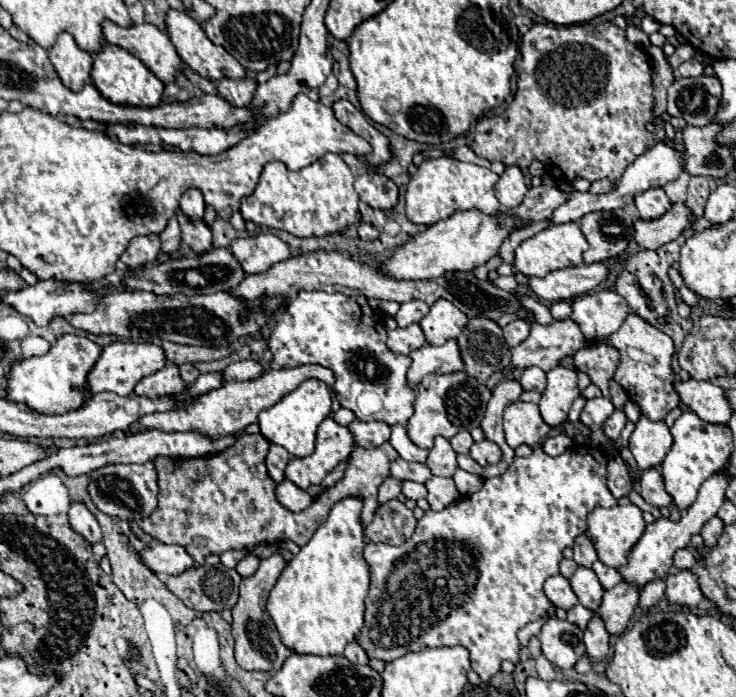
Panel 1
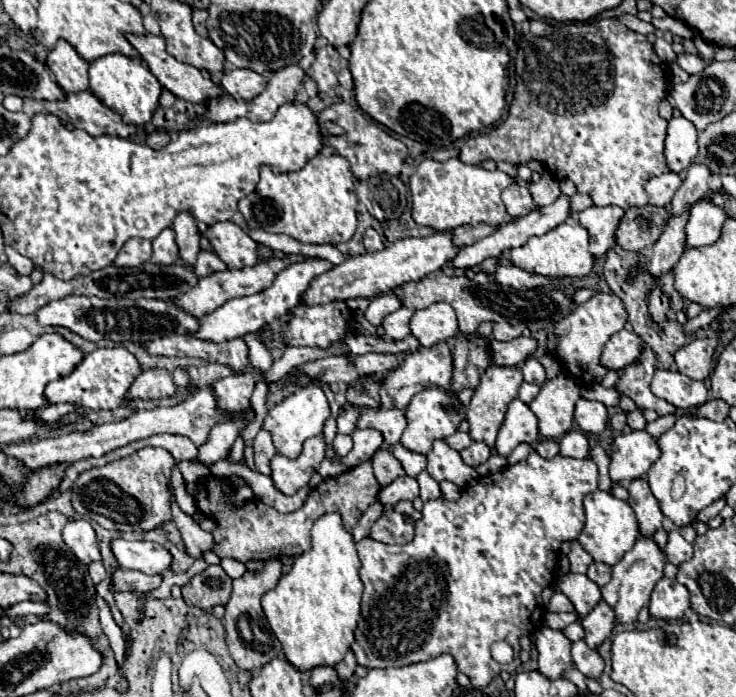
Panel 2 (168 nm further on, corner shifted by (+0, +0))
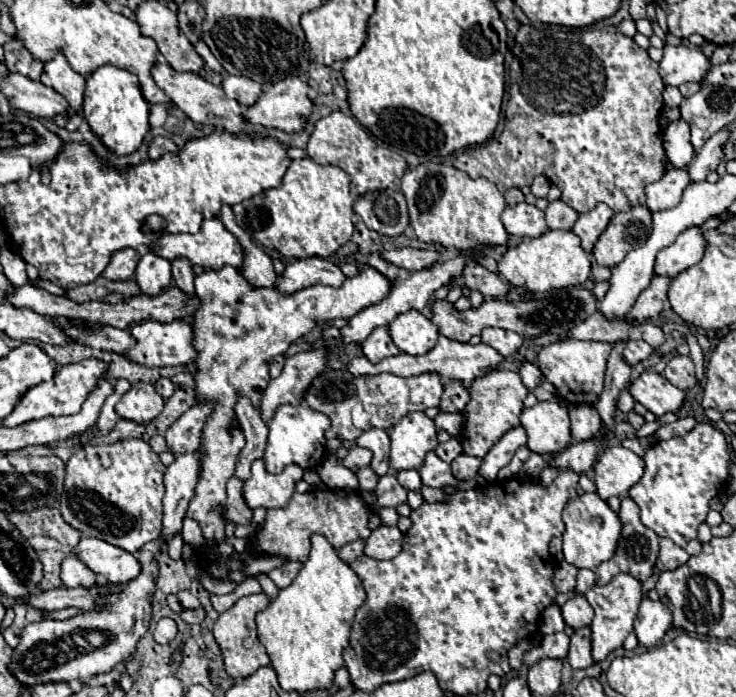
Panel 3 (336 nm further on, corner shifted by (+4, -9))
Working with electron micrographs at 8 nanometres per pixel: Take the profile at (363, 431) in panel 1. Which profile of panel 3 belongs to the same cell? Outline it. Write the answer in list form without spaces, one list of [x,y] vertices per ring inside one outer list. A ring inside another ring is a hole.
[[[354,447],[354,449],[350,449],[348,455],[342,459],[342,465],[348,467],[350,471],[358,471],[358,469],[370,465],[370,461],[372,461],[372,453],[368,453],[368,449],[364,449],[364,447]]]

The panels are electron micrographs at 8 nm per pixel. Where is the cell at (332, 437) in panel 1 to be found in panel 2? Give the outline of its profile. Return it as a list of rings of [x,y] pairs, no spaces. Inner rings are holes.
[[[324,438],[308,440],[308,442],[304,442],[304,448],[296,460],[288,460],[286,456],[276,454],[270,460],[270,468],[272,468],[270,478],[282,494],[292,496],[292,494],[296,494],[298,488],[308,484],[310,476],[318,470],[320,462],[324,458],[326,458]]]

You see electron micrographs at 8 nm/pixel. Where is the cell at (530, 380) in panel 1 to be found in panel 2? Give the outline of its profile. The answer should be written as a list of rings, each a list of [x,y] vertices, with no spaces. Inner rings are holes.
[[[532,356],[520,366],[520,370],[522,370],[526,382],[532,382],[532,384],[538,384],[538,386],[542,386],[546,382],[546,372],[544,372],[542,364]]]

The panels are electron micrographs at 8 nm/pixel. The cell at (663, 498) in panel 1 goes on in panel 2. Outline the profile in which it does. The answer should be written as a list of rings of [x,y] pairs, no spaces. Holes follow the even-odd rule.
[[[638,478],[638,480],[632,480],[630,486],[628,486],[628,492],[630,492],[630,498],[628,498],[628,504],[632,506],[632,510],[636,512],[636,518],[638,518],[638,528],[640,528],[640,536],[644,538],[652,538],[654,532],[658,528],[662,528],[662,512],[660,512],[660,506],[656,502],[656,498],[652,496],[650,488],[648,488],[648,482]]]

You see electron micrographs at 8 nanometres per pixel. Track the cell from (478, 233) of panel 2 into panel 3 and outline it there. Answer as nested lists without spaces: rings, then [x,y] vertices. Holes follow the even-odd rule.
[[[394,249],[394,251],[382,251],[382,257],[406,271],[422,271],[440,261],[440,253],[436,249]]]

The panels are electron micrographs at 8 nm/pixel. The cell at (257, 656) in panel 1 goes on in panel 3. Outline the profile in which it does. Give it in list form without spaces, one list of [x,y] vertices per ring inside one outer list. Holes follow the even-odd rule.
[[[266,593],[240,597],[228,611],[224,611],[218,617],[218,621],[214,625],[214,637],[216,637],[218,645],[220,645],[226,671],[236,681],[242,681],[244,677],[256,673],[256,669],[270,665],[270,657],[268,657],[264,645],[258,639],[258,631],[256,631],[256,623],[254,623],[256,613],[262,611],[262,609],[266,609],[268,603],[270,603],[270,597]]]

